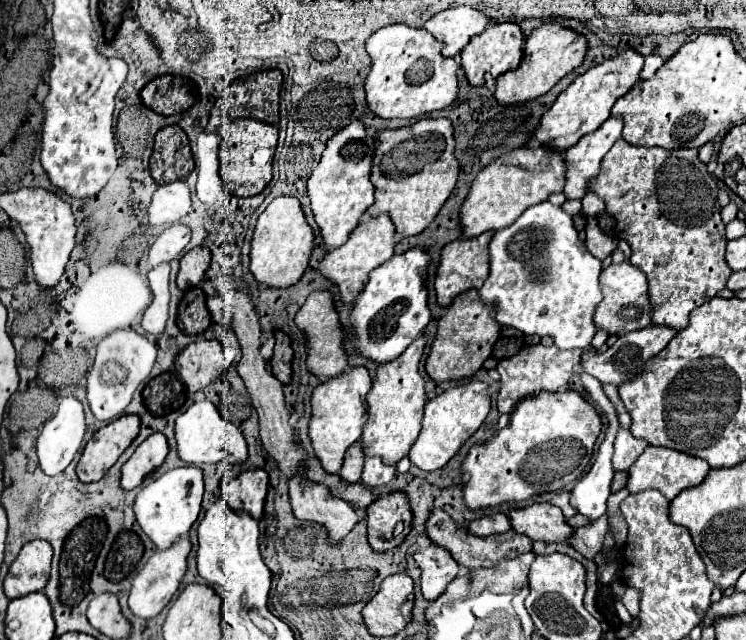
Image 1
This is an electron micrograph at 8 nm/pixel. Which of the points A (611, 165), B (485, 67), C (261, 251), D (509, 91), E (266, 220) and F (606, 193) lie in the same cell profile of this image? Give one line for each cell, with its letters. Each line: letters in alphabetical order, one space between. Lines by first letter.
A F
B
C E
D

